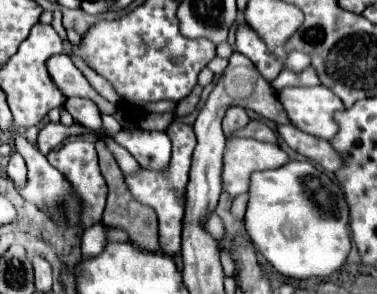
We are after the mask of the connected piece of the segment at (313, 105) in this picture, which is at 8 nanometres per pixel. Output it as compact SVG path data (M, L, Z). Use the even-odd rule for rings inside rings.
M324 86L282 88L278 100L292 124L302 132L322 140L332 140L336 136L338 126L332 114L344 110L344 104L332 90Z

